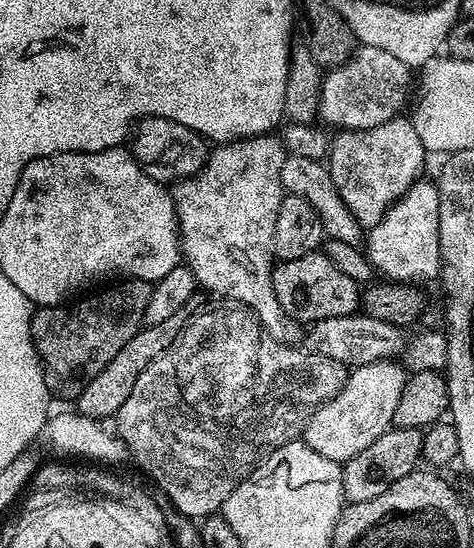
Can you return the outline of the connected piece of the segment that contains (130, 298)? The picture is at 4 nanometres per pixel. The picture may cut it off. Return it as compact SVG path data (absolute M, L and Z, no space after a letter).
M124 279L113 285L116 285L113 289L96 293L85 301L73 300L40 307L33 312L32 341L44 364L44 378L53 398L75 402L82 391L86 391L86 383L90 383L90 379L94 379L94 375L98 375L98 371L102 371L145 324L153 282Z

